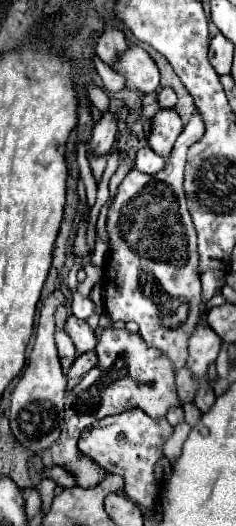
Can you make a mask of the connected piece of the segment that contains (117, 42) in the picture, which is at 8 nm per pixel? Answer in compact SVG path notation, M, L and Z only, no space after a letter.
M106 27L106 31L102 33L102 37L98 39L96 45L96 55L106 63L112 65L114 61L118 61L118 57L128 49L128 41L124 37L124 33L120 29L112 29Z

